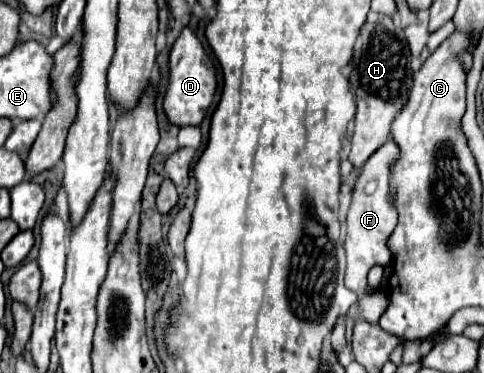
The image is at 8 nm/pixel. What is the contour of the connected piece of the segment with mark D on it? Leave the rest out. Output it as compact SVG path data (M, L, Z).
M183 28L169 52L169 86L163 98L163 112L167 120L175 126L183 126L183 124L197 126L205 118L213 102L215 88L217 88L217 78L215 78L215 66L211 58L203 50L195 34L189 28Z

